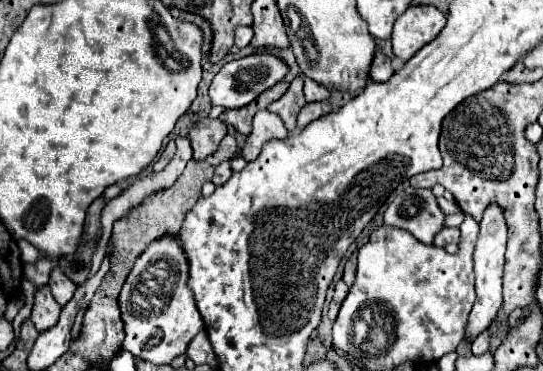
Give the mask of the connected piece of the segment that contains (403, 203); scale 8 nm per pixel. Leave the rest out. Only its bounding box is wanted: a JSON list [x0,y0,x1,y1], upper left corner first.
[385,187,443,243]

